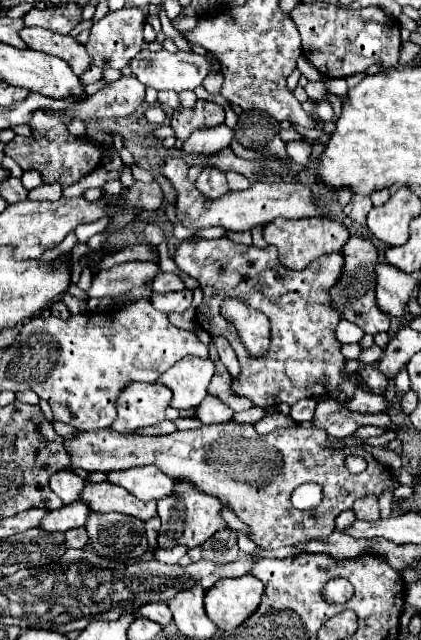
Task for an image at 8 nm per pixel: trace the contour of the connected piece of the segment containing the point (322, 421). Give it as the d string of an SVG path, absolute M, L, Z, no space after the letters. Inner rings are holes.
M321 399L319 409L313 415L313 425L325 429L331 437L349 437L361 425L387 427L389 423L391 423L391 417L385 411L379 411L373 415L351 413L349 409L345 409L345 403L337 399Z

